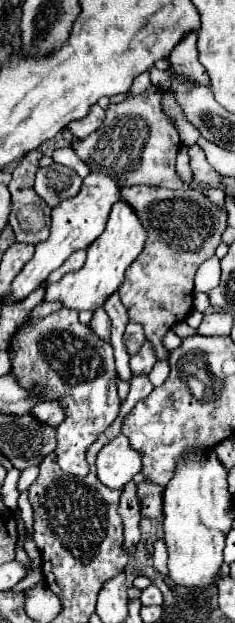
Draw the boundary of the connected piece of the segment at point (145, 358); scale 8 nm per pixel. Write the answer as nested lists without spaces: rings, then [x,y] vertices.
[[[144,342],[140,352],[130,358],[130,368],[132,368],[134,376],[148,374],[154,364],[156,364],[156,358],[152,358],[152,346],[148,346],[148,342]]]

